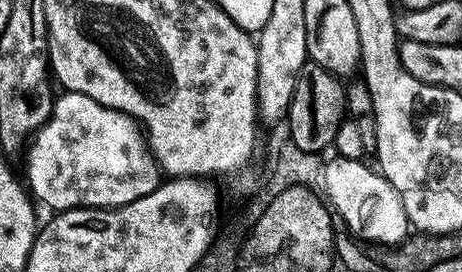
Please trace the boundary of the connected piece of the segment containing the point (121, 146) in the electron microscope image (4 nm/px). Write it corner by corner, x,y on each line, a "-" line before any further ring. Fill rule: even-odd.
68,91
56,98
51,118
35,132
26,151
26,186
40,204
43,202
45,206
52,207
50,210
55,213
72,211
74,207
96,209
124,207
153,193
161,182
161,168
155,162
155,156
151,153
140,124
124,111
109,109
93,101
93,97
76,91

